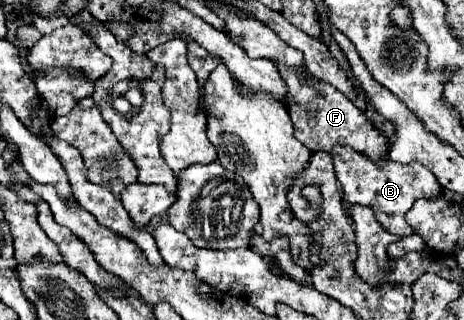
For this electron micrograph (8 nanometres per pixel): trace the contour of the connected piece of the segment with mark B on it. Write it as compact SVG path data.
M347 145L333 147L329 151L329 155L333 157L335 173L341 183L343 201L349 205L371 207L375 213L375 219L389 233L393 233L397 237L413 235L411 227L405 223L405 213L413 207L413 203L421 197L429 199L429 197L437 197L441 193L441 187L439 187L435 175L431 175L431 171L425 171L425 167L421 163L401 165L395 161L387 161L387 163L383 163L383 169L379 169L375 163L371 163L371 159L367 159L365 155L359 155L353 147L347 147Z

